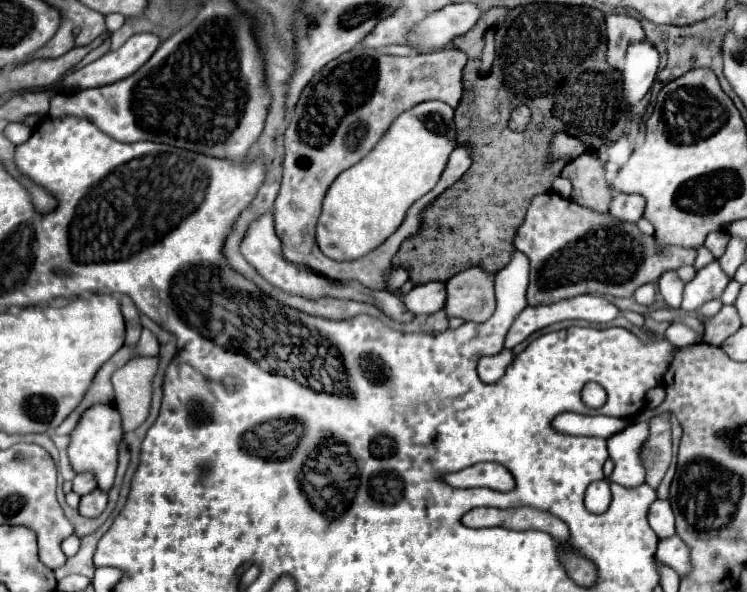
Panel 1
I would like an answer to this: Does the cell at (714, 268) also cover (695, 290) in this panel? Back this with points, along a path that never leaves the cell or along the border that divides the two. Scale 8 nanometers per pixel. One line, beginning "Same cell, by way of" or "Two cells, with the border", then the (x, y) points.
Same cell, by way of (701, 279)

